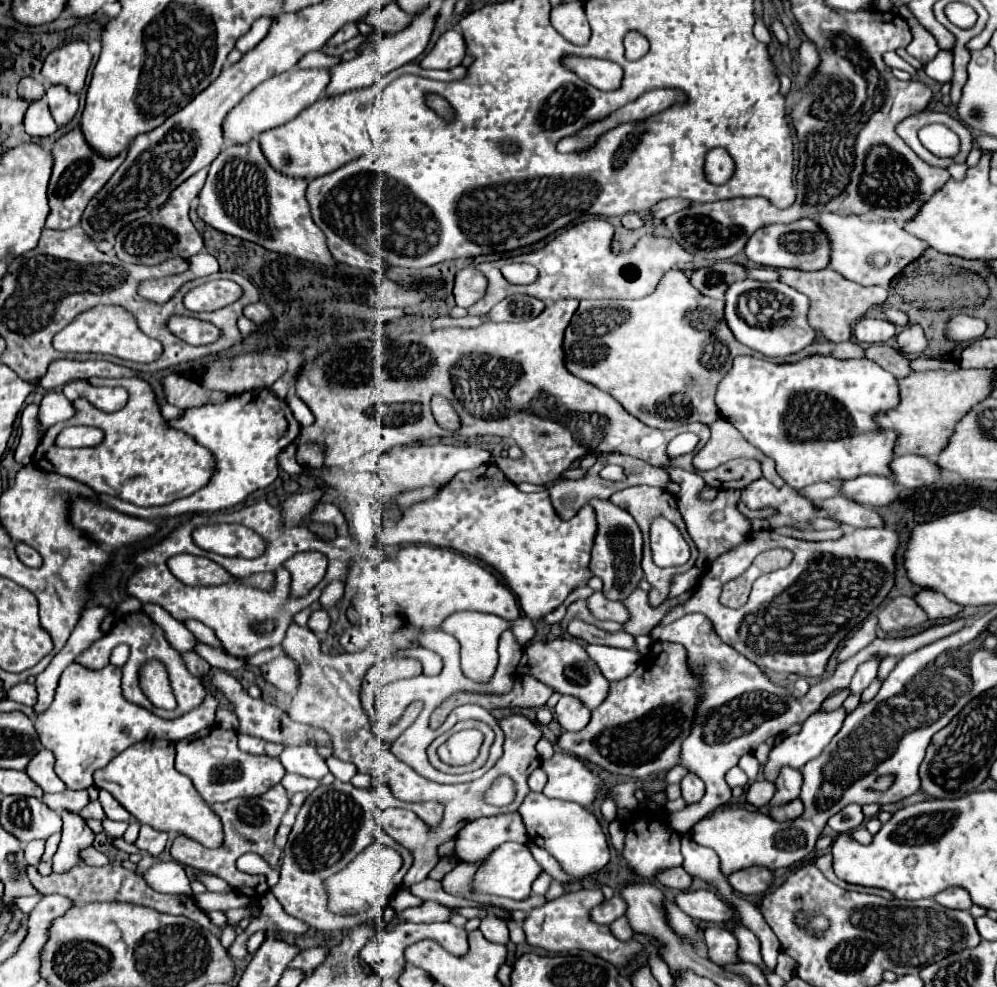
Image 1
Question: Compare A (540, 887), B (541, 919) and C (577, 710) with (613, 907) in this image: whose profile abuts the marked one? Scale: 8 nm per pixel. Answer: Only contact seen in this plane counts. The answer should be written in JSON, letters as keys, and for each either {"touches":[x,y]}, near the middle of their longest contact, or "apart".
{"A":"apart","B":{"touches":[592,919]},"C":"apart"}

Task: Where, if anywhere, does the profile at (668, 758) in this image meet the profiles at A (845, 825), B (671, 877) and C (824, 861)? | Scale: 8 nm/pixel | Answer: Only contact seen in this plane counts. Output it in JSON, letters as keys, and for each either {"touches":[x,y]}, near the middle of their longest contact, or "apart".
{"A":"apart","B":"apart","C":"apart"}

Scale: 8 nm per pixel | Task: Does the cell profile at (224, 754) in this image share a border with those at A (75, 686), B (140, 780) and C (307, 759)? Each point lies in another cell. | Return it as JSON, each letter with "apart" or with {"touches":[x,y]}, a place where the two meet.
{"A":{"touches":[195,734]},"B":{"touches":[188,777]},"C":{"touches":[282,765]}}

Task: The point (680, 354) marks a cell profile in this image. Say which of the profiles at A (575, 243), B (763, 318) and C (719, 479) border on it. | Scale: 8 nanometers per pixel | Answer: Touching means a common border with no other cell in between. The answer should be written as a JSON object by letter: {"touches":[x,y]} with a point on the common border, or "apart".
{"A":{"touches":[635,298]},"B":{"touches":[731,330]},"C":{"touches":[734,459]}}

